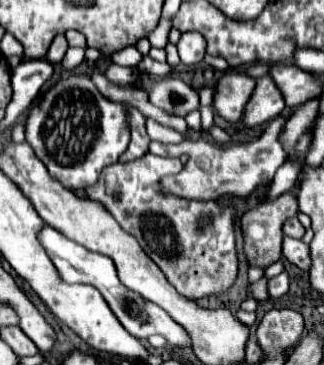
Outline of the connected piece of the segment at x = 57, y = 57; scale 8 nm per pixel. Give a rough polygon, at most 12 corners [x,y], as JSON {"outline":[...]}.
{"outline":[[57,35],[45,59],[61,63],[67,47],[65,35]]}

